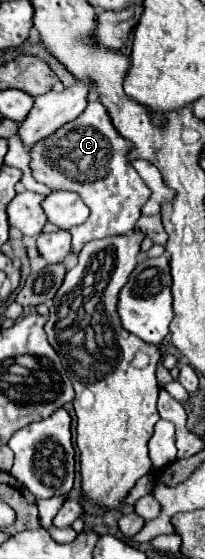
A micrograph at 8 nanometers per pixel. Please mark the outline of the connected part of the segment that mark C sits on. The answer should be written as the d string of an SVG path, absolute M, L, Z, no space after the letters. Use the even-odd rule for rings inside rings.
M88 102L86 110L76 120L64 124L48 136L48 140L40 140L40 144L32 148L32 176L52 190L72 190L80 194L84 204L90 208L88 220L70 228L74 254L80 254L86 242L124 236L134 230L134 224L140 218L140 208L150 198L150 188L128 164L128 150L130 144L118 136L100 102Z

